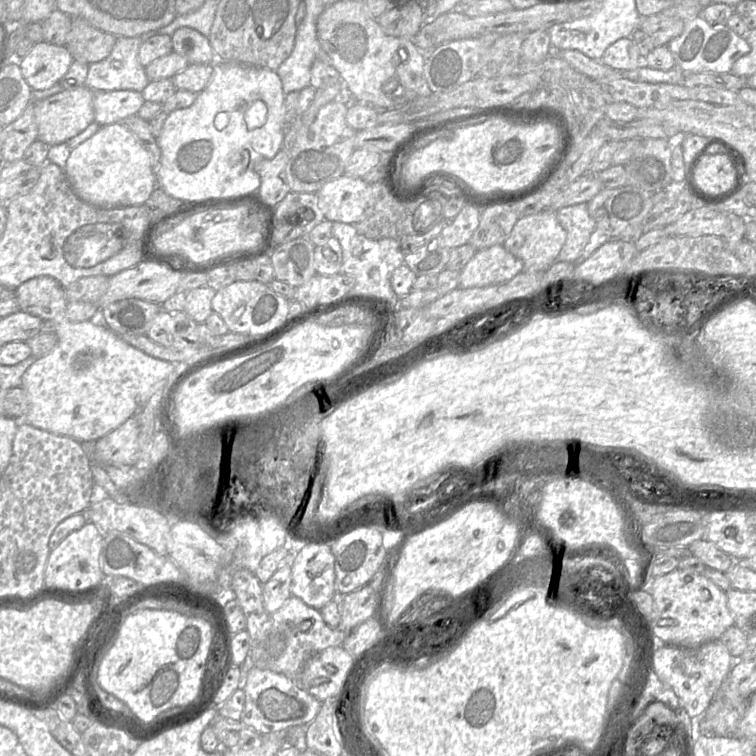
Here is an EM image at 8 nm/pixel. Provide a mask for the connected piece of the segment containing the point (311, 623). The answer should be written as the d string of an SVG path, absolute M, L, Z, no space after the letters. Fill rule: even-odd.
M291 596L273 615L272 626L263 640L254 643L241 670L241 686L252 668L268 669L283 674L290 679L297 679L307 661L321 651L335 646L342 646L347 632L341 628L329 627L320 612L308 606L302 599Z

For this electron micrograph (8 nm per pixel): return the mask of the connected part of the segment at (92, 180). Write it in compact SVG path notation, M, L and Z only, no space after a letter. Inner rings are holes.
M122 122L101 126L91 137L71 149L63 171L74 193L98 208L143 205L157 186L149 152Z

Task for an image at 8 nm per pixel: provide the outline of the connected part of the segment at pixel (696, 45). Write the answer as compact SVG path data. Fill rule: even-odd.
M701 15L684 21L682 33L667 44L675 59L675 67L684 73L730 72L734 63L751 50L746 37L738 35L726 24L711 25Z

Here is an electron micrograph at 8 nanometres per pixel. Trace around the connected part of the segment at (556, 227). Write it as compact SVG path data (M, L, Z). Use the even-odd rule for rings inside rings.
M546 209L539 213L520 217L504 247L523 262L524 272L546 271L558 258L567 233L557 218L557 210Z

